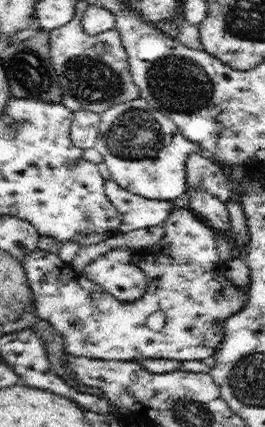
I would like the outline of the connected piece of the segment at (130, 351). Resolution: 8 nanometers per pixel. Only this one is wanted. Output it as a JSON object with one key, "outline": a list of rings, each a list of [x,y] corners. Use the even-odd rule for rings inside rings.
{"outline":[[[175,207],[163,227],[163,238],[156,245],[137,248],[134,254],[136,264],[147,277],[148,286],[146,295],[133,303],[121,303],[113,295],[105,293],[97,282],[77,272],[71,263],[61,261],[61,257],[57,254],[37,248],[25,255],[22,267],[31,287],[35,313],[40,320],[49,322],[53,329],[61,333],[67,354],[137,363],[151,358],[169,358],[183,362],[215,357],[218,346],[225,338],[223,335],[225,322],[247,305],[249,294],[245,293],[243,288],[233,285],[226,277],[226,263],[221,261],[217,251],[215,239],[217,231],[191,208]],[[156,312],[165,314],[165,326],[159,332],[153,332],[147,325],[149,316]]]}

